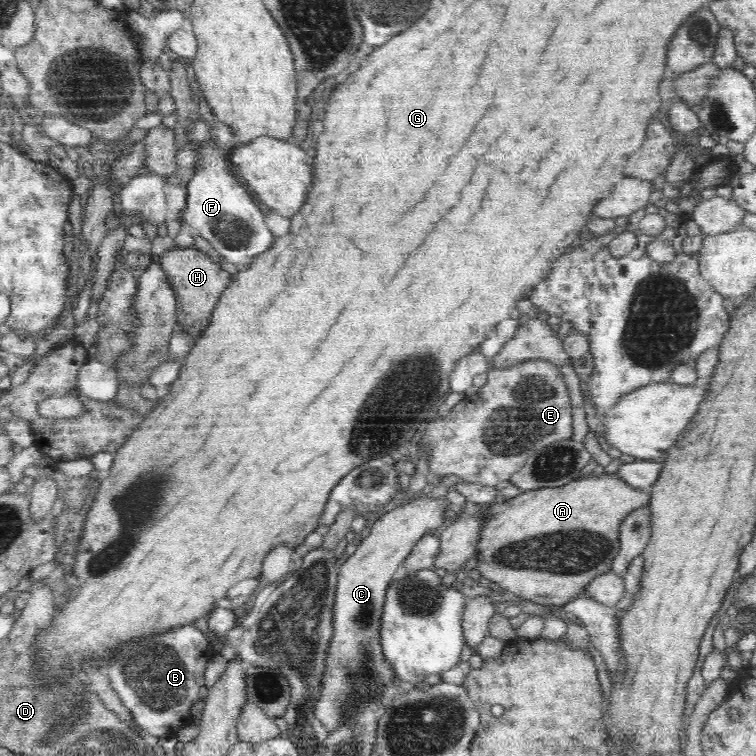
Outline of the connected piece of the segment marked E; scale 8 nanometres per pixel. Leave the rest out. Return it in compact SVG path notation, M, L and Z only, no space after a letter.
M528 359L506 368L493 368L487 372L487 381L479 389L472 390L467 393L467 397L457 406L454 406L450 410L447 416L436 417L436 420L427 422L422 427L422 435L419 445L418 458L422 458L425 454L425 458L429 462L429 472L430 477L433 479L441 479L448 474L454 474L454 476L460 476L462 480L474 484L479 484L480 486L494 486L504 480L509 480L513 474L516 474L519 470L522 470L522 466L526 464L526 461L531 457L536 451L543 449L545 446L552 444L556 441L563 441L564 439L570 439L572 436L572 413L571 413L571 400L568 389L566 389L566 382L560 370L559 366L552 361L546 359Z

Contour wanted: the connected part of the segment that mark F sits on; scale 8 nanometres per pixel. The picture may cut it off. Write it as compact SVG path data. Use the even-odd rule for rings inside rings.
M224 146L204 150L200 162L202 168L188 184L188 203L183 220L205 238L226 262L240 267L250 266L260 254L271 248L274 236L266 228L258 204L254 204L246 188L230 176L228 152L222 152L222 148Z

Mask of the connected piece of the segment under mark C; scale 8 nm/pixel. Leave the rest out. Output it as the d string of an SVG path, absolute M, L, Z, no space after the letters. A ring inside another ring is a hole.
M416 500L406 504L404 508L387 510L386 516L381 514L373 523L370 534L363 538L361 544L357 546L354 554L350 555L346 561L339 567L337 578L336 596L334 602L334 612L332 612L332 627L334 627L334 636L328 642L328 656L326 656L326 670L322 672L322 685L319 697L313 704L313 711L316 720L319 720L326 728L326 732L334 730L339 725L341 711L344 710L344 703L341 702L346 694L352 691L362 691L362 693L379 694L382 698L384 686L394 680L396 675L392 670L388 670L390 665L384 666L386 658L381 647L381 616L383 614L386 591L395 574L401 571L404 560L408 558L414 545L420 538L428 533L438 532L445 521L446 500Z

